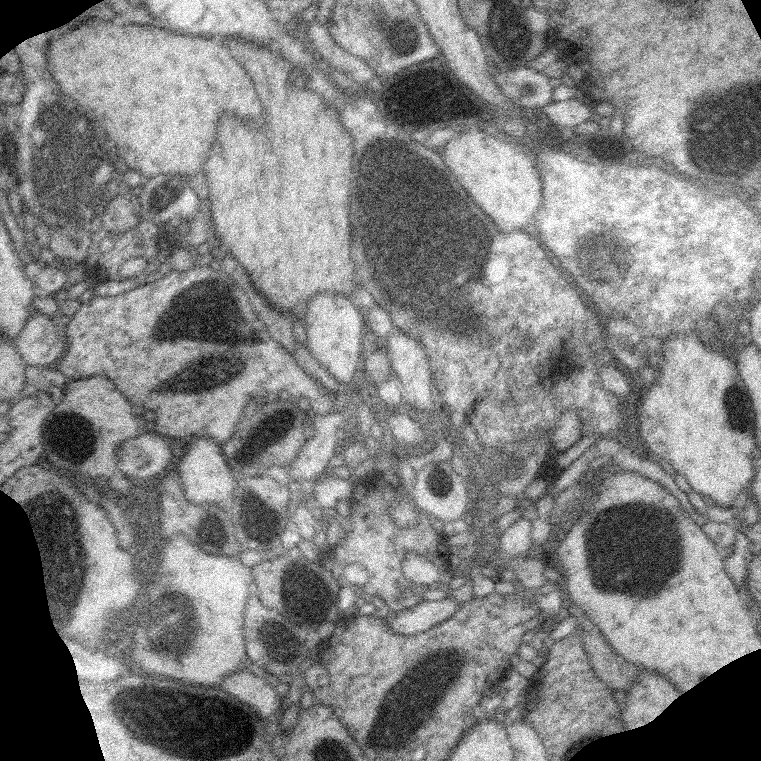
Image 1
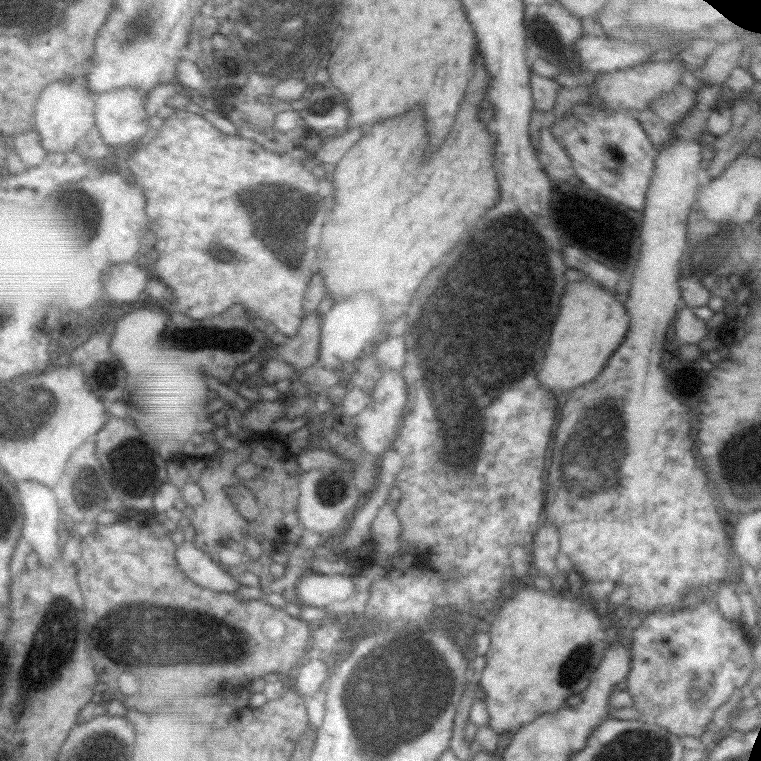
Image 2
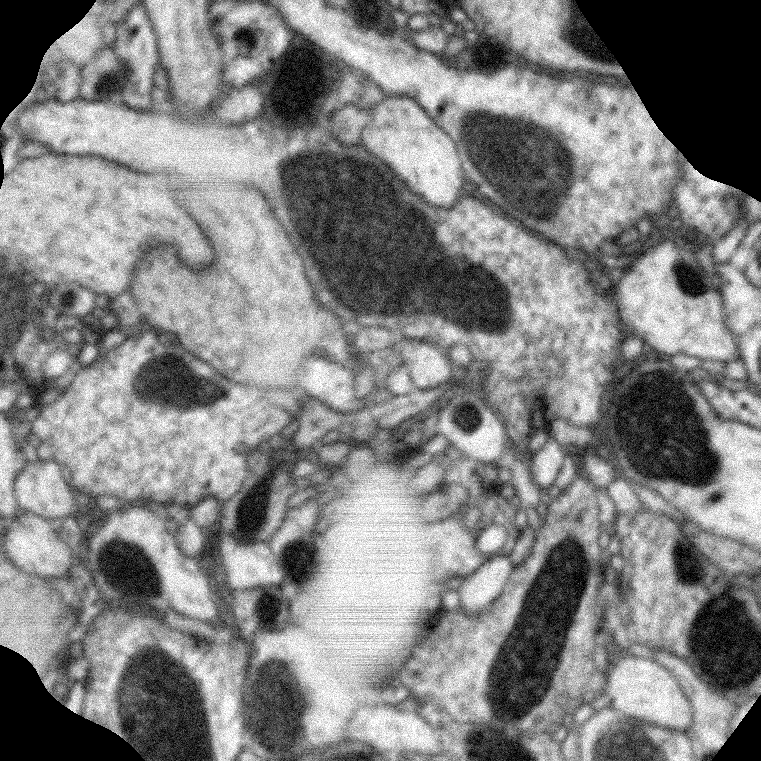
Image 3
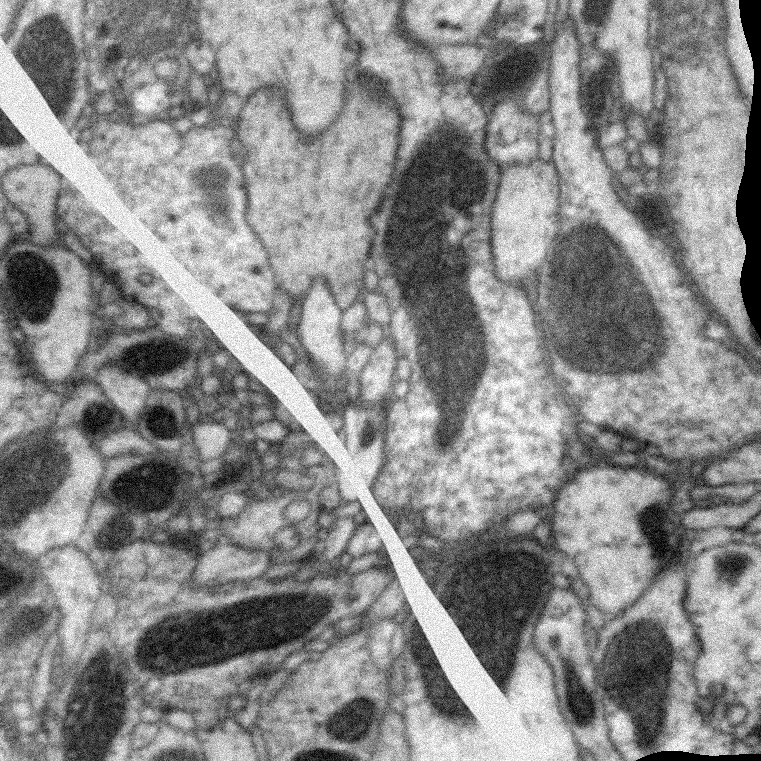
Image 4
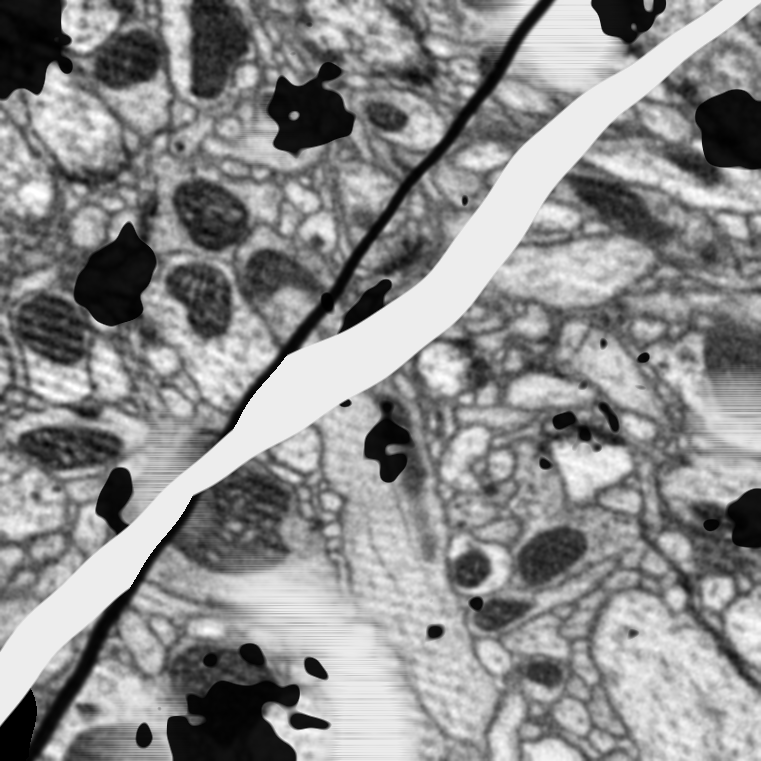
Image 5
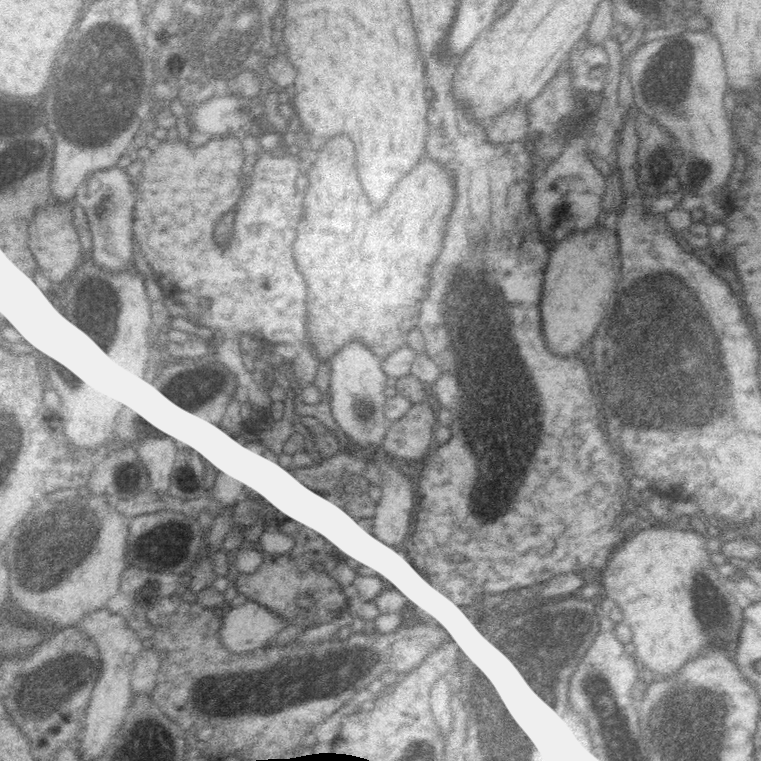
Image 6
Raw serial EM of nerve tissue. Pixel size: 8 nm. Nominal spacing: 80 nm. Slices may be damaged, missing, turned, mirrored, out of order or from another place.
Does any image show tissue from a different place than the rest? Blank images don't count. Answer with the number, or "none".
5

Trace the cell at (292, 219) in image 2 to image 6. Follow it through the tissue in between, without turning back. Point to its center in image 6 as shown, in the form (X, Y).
(252, 286)

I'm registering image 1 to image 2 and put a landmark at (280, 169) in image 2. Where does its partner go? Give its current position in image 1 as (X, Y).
(172, 282)

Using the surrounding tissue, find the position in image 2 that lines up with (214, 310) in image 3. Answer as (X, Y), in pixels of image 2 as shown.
(372, 212)

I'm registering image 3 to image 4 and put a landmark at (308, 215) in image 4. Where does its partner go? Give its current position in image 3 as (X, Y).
(263, 341)

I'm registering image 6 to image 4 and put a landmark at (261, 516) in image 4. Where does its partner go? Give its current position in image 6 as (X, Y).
(280, 568)

